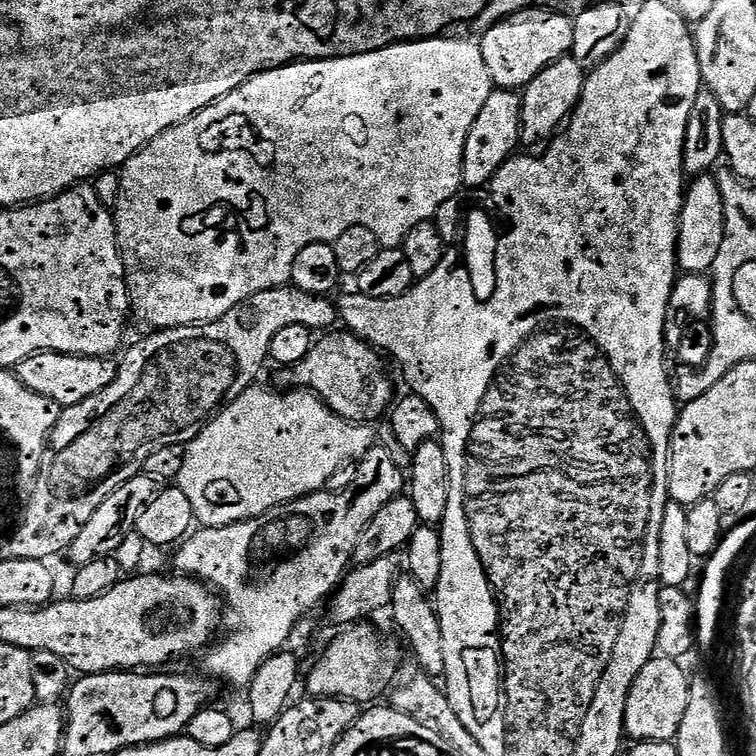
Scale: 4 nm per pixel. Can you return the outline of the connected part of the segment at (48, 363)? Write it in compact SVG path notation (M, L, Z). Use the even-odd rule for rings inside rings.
M36 351L16 365L14 371L28 390L34 390L34 394L42 394L44 398L60 404L61 409L66 409L78 406L78 402L98 394L98 390L106 390L106 386L114 382L117 367L117 361L107 356L75 356Z

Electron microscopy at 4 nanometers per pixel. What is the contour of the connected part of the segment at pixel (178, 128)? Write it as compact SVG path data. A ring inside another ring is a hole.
M441 34L439 36L429 36L427 40L402 40L399 44L387 44L382 50L374 50L366 54L354 54L353 56L335 56L329 60L297 60L291 64L284 64L281 68L271 68L265 72L254 74L238 90L230 90L222 98L218 98L210 106L206 106L200 112L194 113L190 118L186 118L180 124L170 126L158 134L142 150L138 150L126 161L119 169L121 189L118 190L118 198L114 207L116 218L116 241L120 247L120 257L124 260L124 272L128 276L128 299L131 307L145 320L146 323L152 324L153 329L161 328L181 328L190 324L209 324L212 320L220 320L222 314L226 314L238 302L258 294L262 290L271 288L283 288L292 279L292 267L294 258L298 258L298 250L302 246L310 246L314 242L323 244L333 244L338 238L342 238L345 230L350 230L350 226L366 226L366 230L374 230L381 248L399 248L403 245L406 234L418 226L418 222L432 220L436 211L442 207L448 200L457 195L456 191L461 191L464 183L462 174L462 154L466 150L466 134L470 134L470 126L474 126L474 118L478 118L478 113L482 110L482 105L486 103L486 98L494 91L494 85L490 78L490 70L486 70L486 58L482 58L482 50L475 39L472 40L455 40L454 37Z

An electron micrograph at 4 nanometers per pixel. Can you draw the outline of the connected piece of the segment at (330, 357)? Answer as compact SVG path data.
M332 330L313 343L302 362L291 365L284 376L285 385L315 392L327 408L352 424L371 425L387 413L394 403L392 380L384 369L385 357L373 345L347 330Z

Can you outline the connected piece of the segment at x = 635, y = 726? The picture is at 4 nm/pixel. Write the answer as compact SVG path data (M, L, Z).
M657 655L646 662L630 686L624 711L624 730L633 741L675 741L682 726L682 714L686 714L686 702L690 698L690 676L684 673L679 659Z

